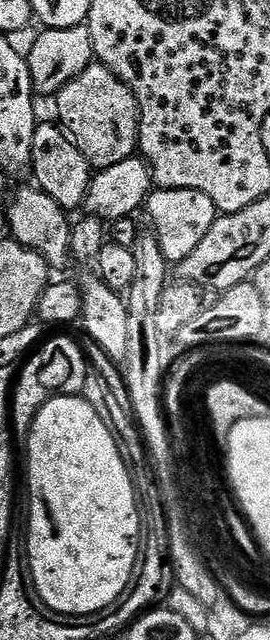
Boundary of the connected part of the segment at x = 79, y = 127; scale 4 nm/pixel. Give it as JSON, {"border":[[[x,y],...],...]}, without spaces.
{"border":[[[103,64],[86,67],[57,94],[57,123],[84,154],[91,169],[116,166],[116,162],[131,159],[138,152],[138,103],[132,90]]]}

